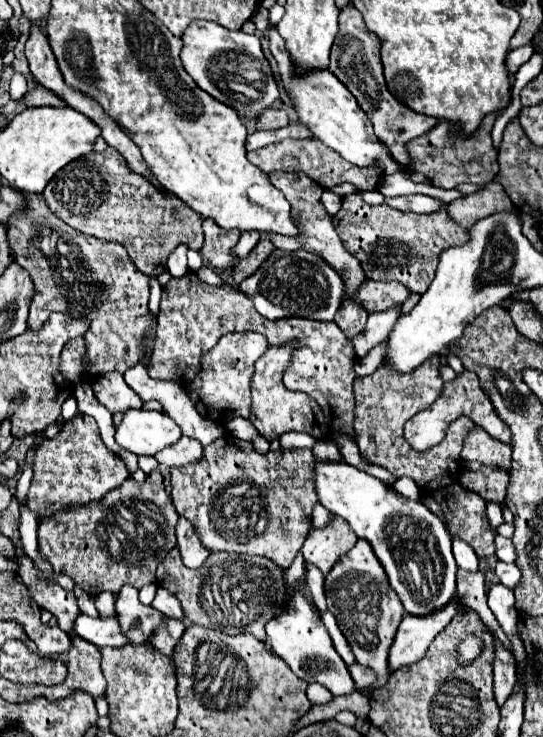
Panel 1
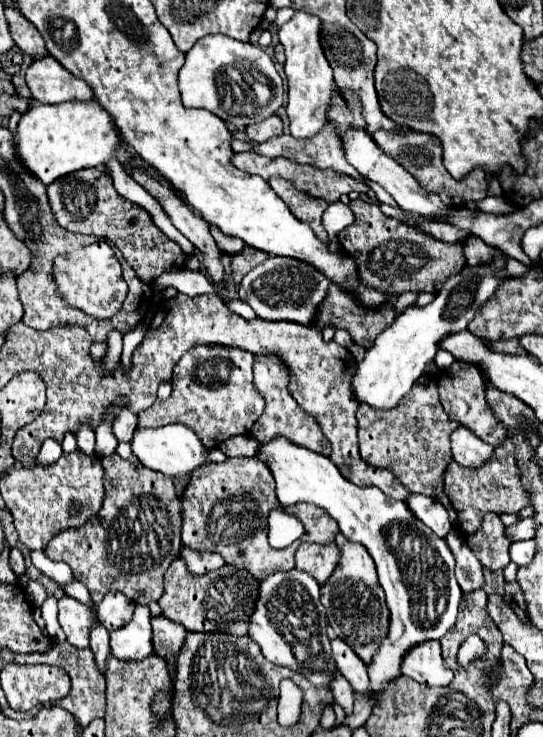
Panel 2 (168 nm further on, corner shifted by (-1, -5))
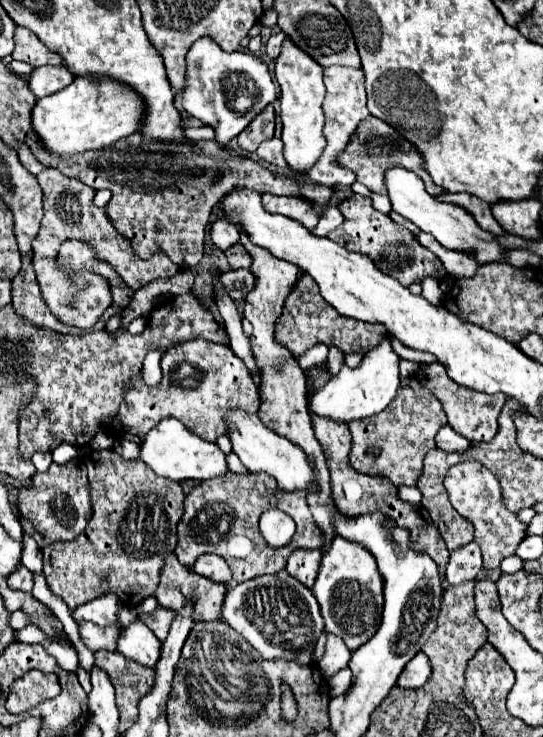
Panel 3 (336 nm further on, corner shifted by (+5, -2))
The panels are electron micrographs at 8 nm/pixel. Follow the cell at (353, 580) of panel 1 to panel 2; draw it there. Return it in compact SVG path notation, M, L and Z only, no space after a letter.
M340 533L336 535L336 543L342 551L342 557L326 585L322 585L322 605L326 607L326 619L336 635L346 641L366 665L370 665L382 639L388 635L390 625L390 611L386 607L384 589L380 587L372 557L368 551L364 551L364 547L344 539Z

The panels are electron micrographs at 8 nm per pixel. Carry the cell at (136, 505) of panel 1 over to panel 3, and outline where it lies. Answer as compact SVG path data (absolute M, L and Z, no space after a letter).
M96 450L86 458L88 480L92 488L92 518L82 536L70 544L52 544L44 550L44 576L48 588L60 596L70 610L86 604L102 594L116 594L124 606L136 608L144 598L154 596L158 588L160 568L166 554L176 548L176 524L184 512L182 486L154 474L142 460L124 460L114 450Z

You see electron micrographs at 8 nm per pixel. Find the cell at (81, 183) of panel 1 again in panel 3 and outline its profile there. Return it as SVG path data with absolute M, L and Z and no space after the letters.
M54 168L42 170L38 176L38 184L44 190L44 218L42 218L42 228L32 242L32 252L34 252L34 264L54 264L58 244L64 240L84 240L94 246L94 258L108 262L116 274L122 278L122 282L132 288L140 290L144 284L159 278L170 278L178 272L178 266L162 254L154 254L150 260L138 260L134 252L130 252L130 244L118 236L116 228L110 226L110 220L106 220L106 210L96 208L92 204L94 190L86 184L82 184L76 178L66 178Z

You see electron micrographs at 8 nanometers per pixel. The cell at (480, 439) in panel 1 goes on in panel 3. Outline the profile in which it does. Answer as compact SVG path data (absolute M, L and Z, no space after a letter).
M442 426L434 440L436 440L436 446L444 452L464 452L470 446L470 442L458 432L454 432L450 426Z

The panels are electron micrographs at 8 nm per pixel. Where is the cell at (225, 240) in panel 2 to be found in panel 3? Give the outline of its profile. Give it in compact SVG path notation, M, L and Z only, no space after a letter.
M226 216L218 218L218 220L212 224L210 234L212 234L214 244L216 244L220 250L226 250L226 248L230 248L232 244L236 244L236 242L240 240L240 230L238 230L238 226L236 226L230 218L226 218Z

